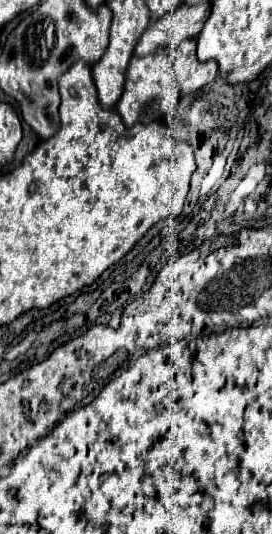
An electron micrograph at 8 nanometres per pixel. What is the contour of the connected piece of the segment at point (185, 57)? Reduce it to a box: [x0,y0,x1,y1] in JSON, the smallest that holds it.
[174,39,218,93]

